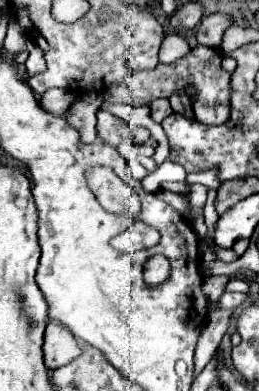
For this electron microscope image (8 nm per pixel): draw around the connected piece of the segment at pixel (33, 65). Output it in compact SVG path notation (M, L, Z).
M30 39L26 41L26 45L28 45L28 53L30 53L28 61L24 63L24 65L26 65L26 69L28 69L30 73L36 73L36 71L44 71L44 69L46 69L46 63L44 63L44 55L42 55L40 47L38 47L36 43L32 43Z

